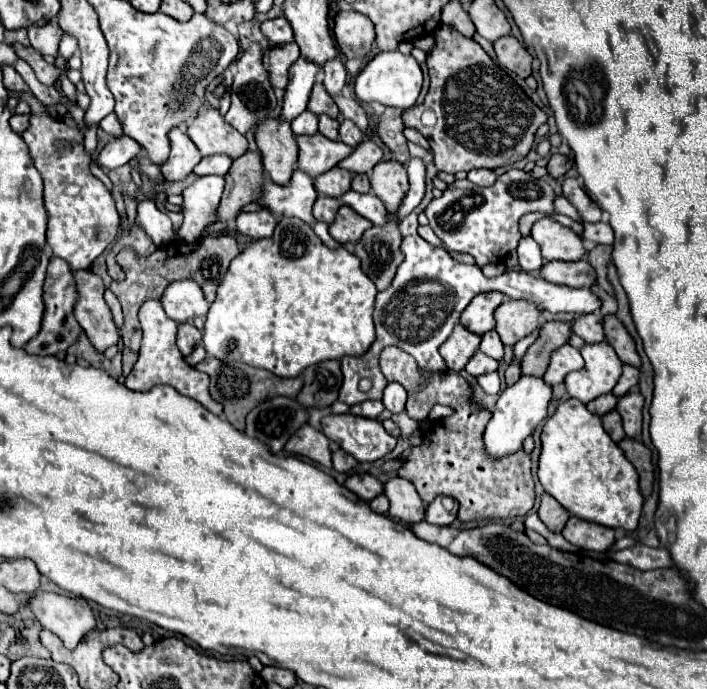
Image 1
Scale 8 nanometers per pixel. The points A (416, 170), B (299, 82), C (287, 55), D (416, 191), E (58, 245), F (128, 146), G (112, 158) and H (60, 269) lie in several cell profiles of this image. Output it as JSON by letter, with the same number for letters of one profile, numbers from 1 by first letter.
{"A":1,"B":2,"C":3,"D":1,"E":4,"F":5,"G":5,"H":6}

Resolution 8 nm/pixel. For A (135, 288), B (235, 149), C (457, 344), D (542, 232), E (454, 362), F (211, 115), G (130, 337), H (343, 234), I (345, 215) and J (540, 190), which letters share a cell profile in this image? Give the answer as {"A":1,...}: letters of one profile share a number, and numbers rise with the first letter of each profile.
{"A":1,"B":2,"C":3,"D":4,"E":3,"F":2,"G":1,"H":5,"I":5,"J":6}

